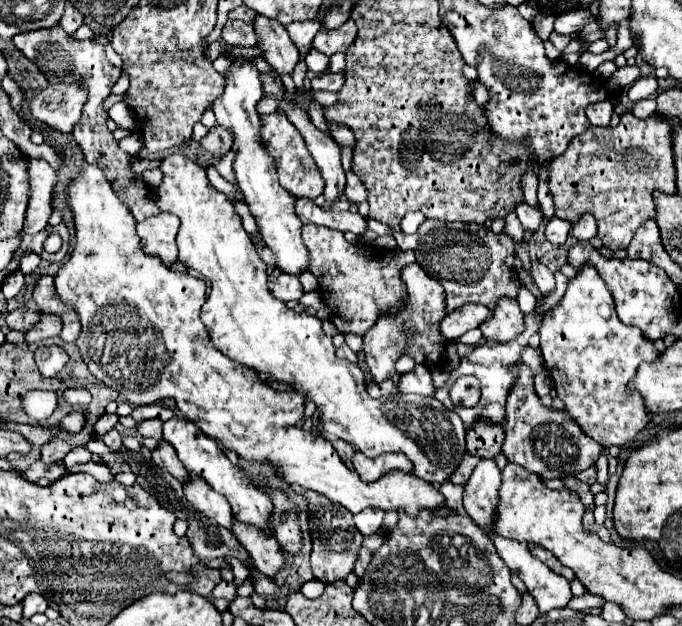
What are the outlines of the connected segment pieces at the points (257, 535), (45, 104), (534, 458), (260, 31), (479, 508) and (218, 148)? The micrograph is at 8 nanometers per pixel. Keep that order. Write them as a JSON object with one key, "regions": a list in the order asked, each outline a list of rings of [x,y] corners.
{"regions":[[[[234,518],[232,524],[234,524],[232,526],[234,536],[248,550],[254,566],[260,572],[268,572],[268,576],[276,576],[276,572],[286,566],[286,558],[280,552],[280,544],[272,536],[272,532],[266,532],[252,524],[244,524],[238,518]]],[[[50,84],[44,92],[36,94],[30,102],[30,114],[46,122],[50,128],[72,132],[74,124],[82,116],[82,106],[86,104],[88,88],[86,84]]],[[[522,362],[518,364],[518,368],[520,368],[520,380],[516,382],[516,388],[512,388],[506,404],[506,424],[504,424],[506,438],[502,448],[506,458],[542,478],[574,476],[576,472],[596,462],[604,448],[596,444],[596,440],[588,438],[580,430],[576,420],[568,416],[566,410],[556,412],[554,408],[546,408],[544,404],[540,404],[540,398],[532,386],[534,382],[532,372]]],[[[254,16],[254,32],[258,36],[256,48],[262,50],[262,58],[282,76],[290,74],[300,60],[298,48],[292,44],[286,28],[278,20],[268,20],[268,16]]],[[[482,458],[464,486],[464,510],[486,532],[488,532],[486,526],[492,522],[496,512],[498,488],[500,488],[500,470],[496,462]]],[[[216,124],[216,126],[212,126],[212,128],[208,130],[208,134],[204,136],[202,146],[204,146],[212,156],[220,156],[220,154],[224,154],[224,152],[232,146],[232,142],[234,142],[234,140],[232,140],[232,132],[230,132],[228,128]]]]}

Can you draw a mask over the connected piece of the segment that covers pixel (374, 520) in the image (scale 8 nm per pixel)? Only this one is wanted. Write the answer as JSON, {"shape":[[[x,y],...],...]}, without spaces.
{"shape":[[[362,510],[360,514],[354,514],[356,528],[364,536],[370,536],[370,534],[378,532],[382,528],[382,518],[384,518],[384,512],[380,512],[380,510]]]}

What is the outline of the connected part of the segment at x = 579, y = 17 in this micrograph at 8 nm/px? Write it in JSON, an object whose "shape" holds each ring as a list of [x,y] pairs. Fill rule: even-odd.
{"shape":[[[584,8],[584,12],[580,12],[580,10],[578,12],[576,10],[562,12],[560,16],[556,16],[554,30],[558,34],[574,34],[574,32],[580,32],[590,20],[592,20],[592,14],[586,8]]]}

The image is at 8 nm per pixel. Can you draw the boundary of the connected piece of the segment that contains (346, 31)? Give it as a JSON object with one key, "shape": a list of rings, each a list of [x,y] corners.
{"shape":[[[348,20],[342,28],[336,28],[334,32],[324,32],[320,30],[312,42],[312,48],[316,48],[318,52],[332,56],[336,52],[346,52],[348,46],[356,40],[356,24],[354,20]]]}

